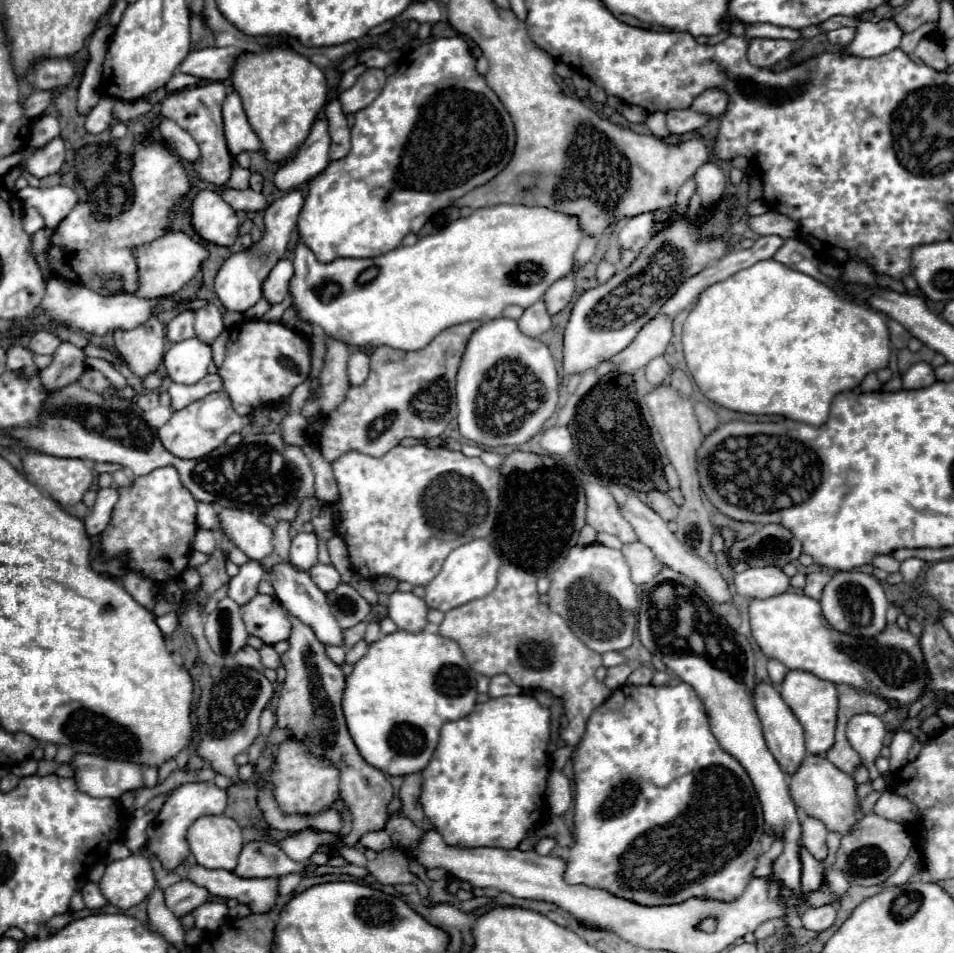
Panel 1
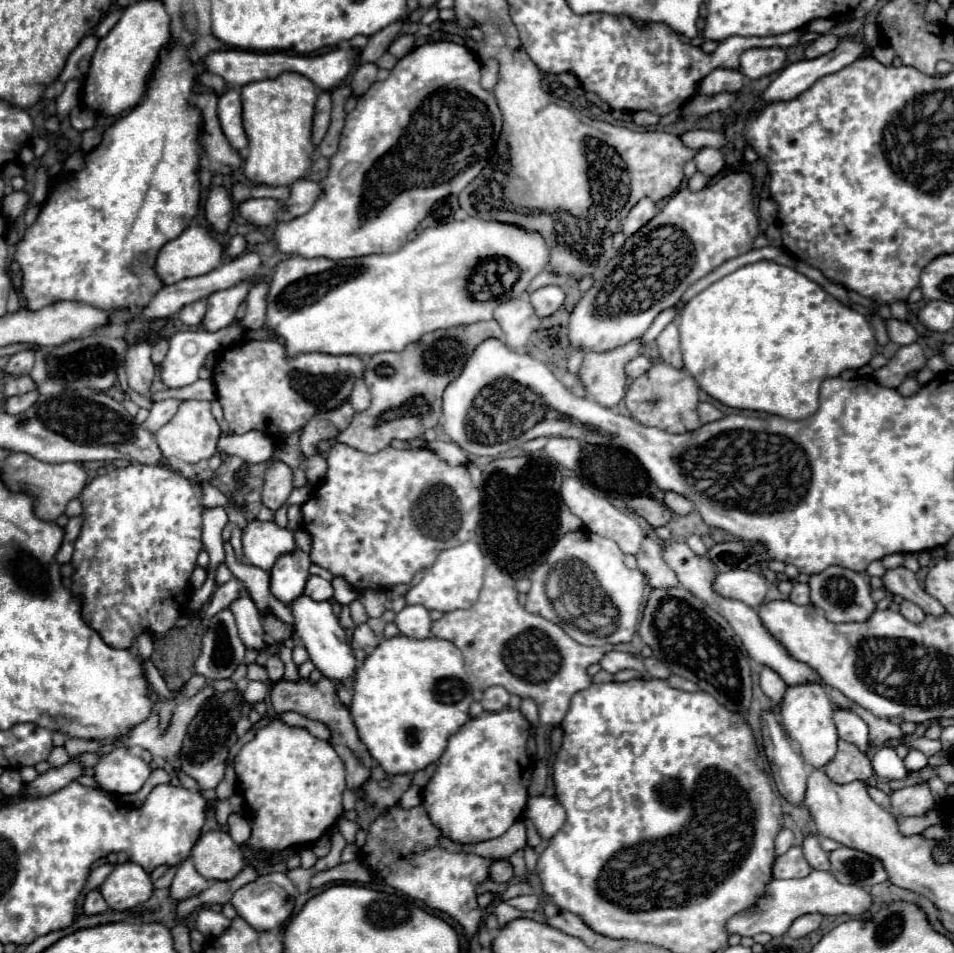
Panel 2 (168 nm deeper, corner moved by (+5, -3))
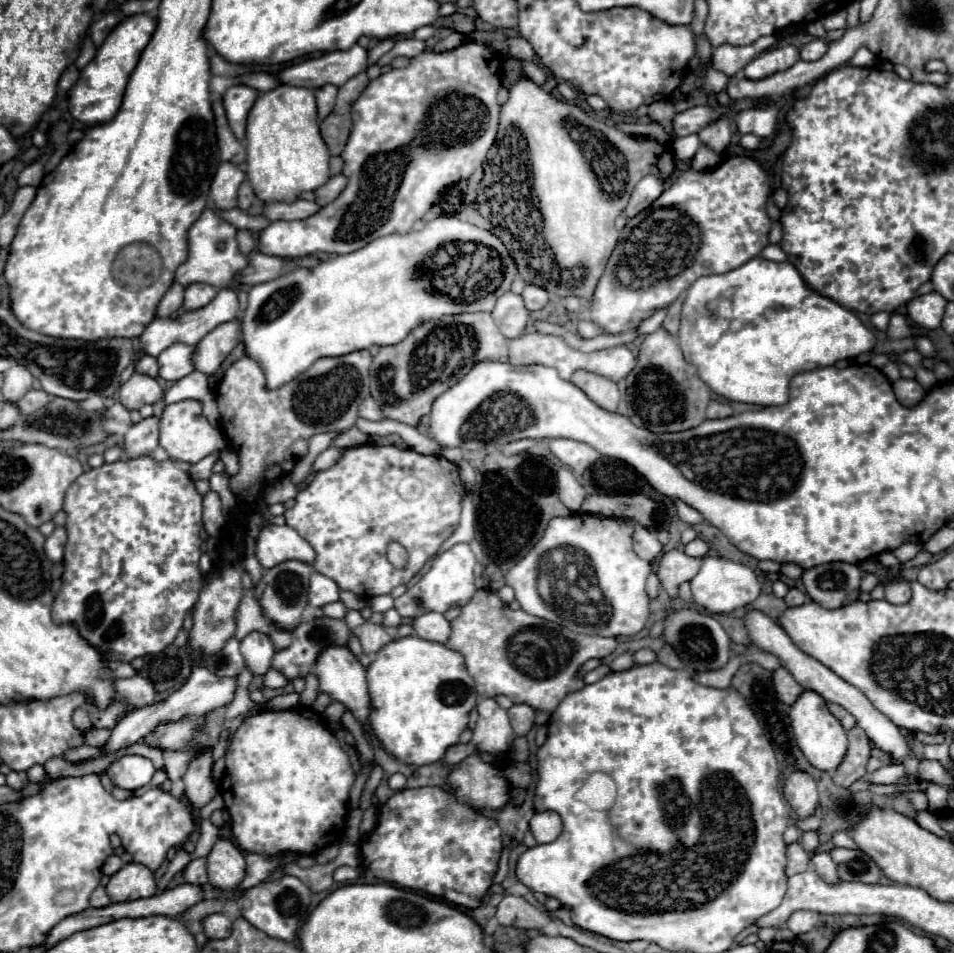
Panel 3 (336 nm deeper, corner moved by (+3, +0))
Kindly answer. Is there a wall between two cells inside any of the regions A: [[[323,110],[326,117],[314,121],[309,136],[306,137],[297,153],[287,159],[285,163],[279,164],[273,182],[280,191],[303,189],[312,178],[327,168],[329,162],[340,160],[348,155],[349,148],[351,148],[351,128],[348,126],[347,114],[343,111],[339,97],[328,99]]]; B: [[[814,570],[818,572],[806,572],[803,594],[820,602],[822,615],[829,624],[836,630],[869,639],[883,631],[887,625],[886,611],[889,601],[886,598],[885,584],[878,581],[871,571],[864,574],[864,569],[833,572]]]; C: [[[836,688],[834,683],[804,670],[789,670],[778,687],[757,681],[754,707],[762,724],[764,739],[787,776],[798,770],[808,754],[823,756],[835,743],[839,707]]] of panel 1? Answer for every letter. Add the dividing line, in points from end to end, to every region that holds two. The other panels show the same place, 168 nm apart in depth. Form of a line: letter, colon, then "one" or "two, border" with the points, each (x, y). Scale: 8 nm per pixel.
A: two, border (326, 117), (330, 138), (328, 156), (331, 160)
B: two, border (831, 572), (830, 578), (823, 586), (819, 601)
C: two, border (778, 687), (781, 699), (791, 710), (803, 729), (804, 744), (808, 753)

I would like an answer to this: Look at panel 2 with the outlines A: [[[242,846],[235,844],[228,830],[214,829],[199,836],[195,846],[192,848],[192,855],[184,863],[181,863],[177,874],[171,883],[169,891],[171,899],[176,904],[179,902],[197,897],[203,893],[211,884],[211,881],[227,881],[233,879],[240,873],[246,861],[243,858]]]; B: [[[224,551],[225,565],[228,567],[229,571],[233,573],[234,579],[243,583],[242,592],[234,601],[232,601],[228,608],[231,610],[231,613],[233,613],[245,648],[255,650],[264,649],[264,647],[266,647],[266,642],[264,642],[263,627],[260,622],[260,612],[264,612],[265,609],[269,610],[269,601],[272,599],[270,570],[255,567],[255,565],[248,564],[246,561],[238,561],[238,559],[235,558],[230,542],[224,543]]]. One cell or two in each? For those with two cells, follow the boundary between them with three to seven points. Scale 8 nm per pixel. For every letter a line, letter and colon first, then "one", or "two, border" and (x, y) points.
A: two, border (190, 857), (194, 868), (210, 881)
B: two, border (243, 589), (254, 600), (256, 607), (260, 611)

